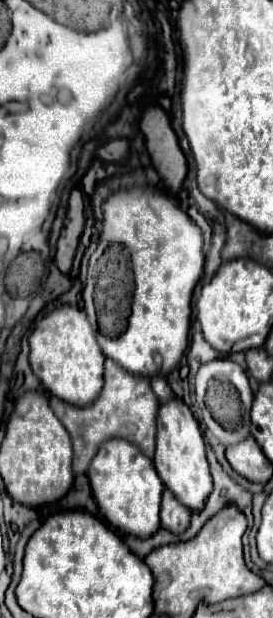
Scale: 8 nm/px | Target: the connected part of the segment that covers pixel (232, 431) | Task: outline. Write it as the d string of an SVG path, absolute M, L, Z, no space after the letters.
M216 359L200 367L196 375L196 397L202 407L202 417L206 427L214 433L214 437L224 445L238 445L240 441L248 439L250 433L250 409L254 401L254 393L248 383L246 371L230 361L230 359Z

